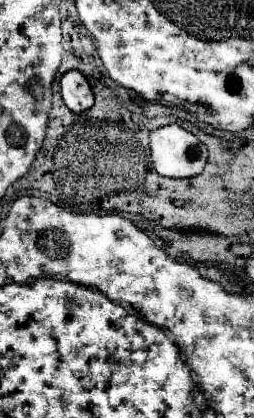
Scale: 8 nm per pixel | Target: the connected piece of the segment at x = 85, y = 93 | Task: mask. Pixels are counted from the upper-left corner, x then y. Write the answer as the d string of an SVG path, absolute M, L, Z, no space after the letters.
M72 69L64 73L60 79L60 87L62 87L62 99L70 111L82 113L94 105L92 89L80 71Z

